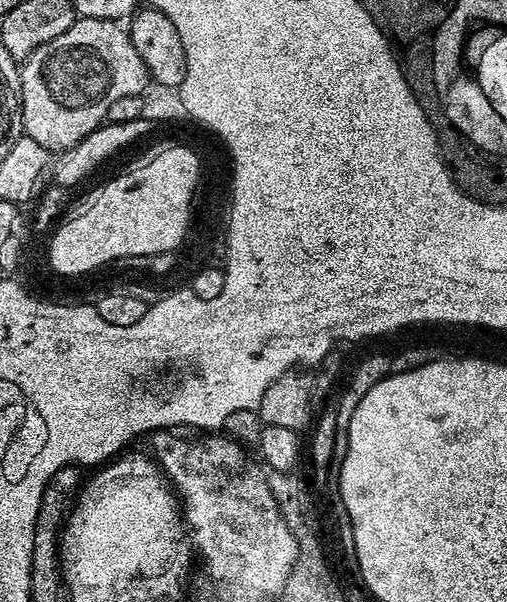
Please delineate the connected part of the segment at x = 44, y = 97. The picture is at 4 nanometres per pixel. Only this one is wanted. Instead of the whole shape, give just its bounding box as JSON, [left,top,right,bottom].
[20,18,151,154]

